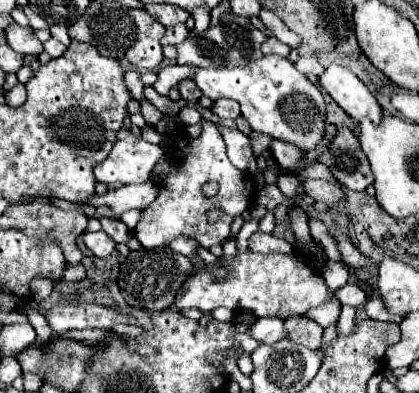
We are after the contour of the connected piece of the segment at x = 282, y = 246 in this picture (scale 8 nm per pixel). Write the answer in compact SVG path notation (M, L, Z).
M256 231L252 237L250 237L250 249L254 253L282 253L282 255L290 255L294 249L290 249L292 245L284 239L278 239L274 235L266 235L266 233L260 233Z

